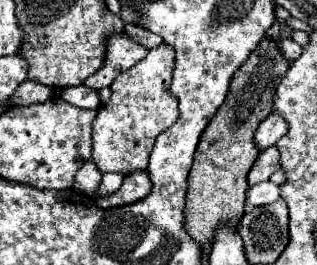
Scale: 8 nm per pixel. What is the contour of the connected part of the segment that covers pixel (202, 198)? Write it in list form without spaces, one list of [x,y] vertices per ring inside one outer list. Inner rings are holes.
[[[263,38],[251,52],[249,60],[233,74],[229,94],[211,124],[203,130],[193,168],[189,172],[189,190],[185,206],[185,226],[187,232],[203,246],[213,244],[213,234],[217,224],[231,220],[239,222],[243,216],[243,202],[247,192],[247,174],[259,156],[255,144],[255,130],[261,120],[273,112],[273,96],[283,74],[289,70],[289,60],[281,56],[279,40]]]

